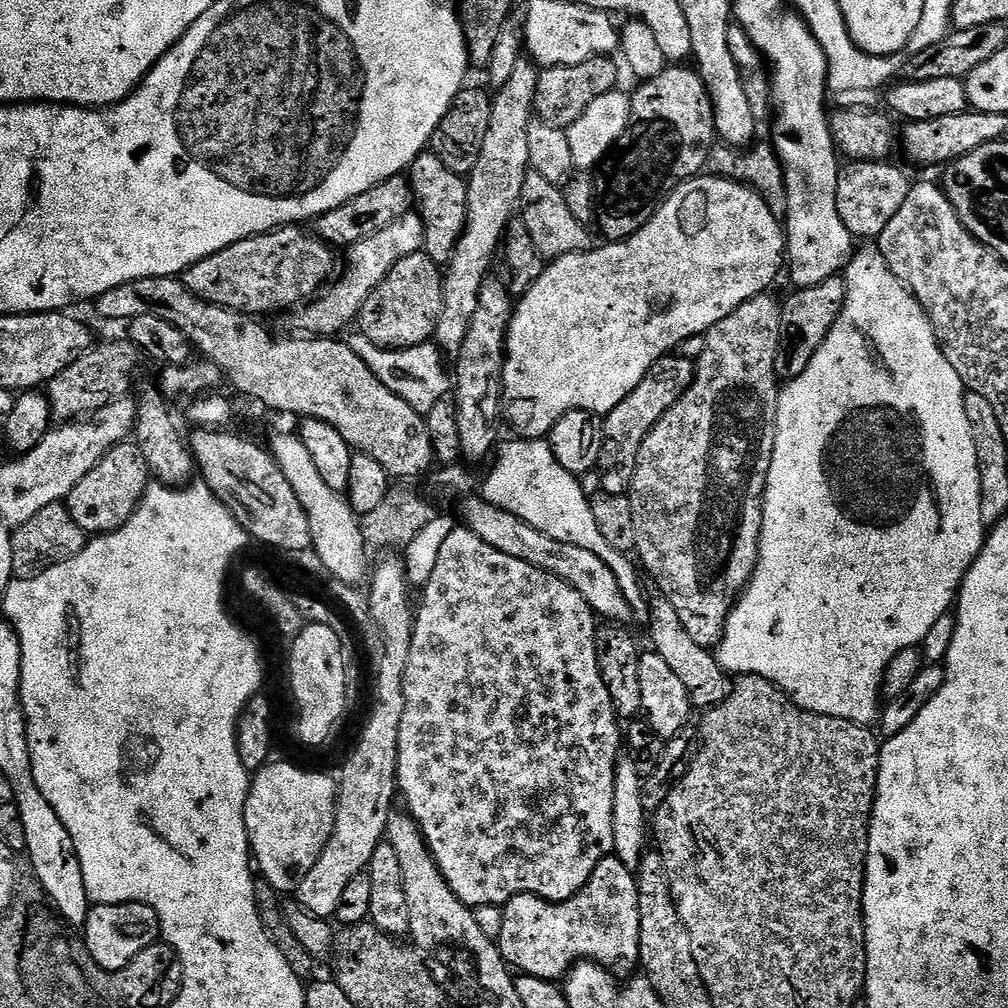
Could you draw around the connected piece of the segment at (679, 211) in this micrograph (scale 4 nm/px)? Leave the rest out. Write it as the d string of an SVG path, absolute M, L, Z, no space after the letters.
M701 174L691 180L677 186L666 197L658 211L646 222L646 226L638 229L633 236L629 236L623 242L605 243L605 248L593 247L591 252L579 252L578 254L566 254L562 258L551 261L545 267L544 272L532 285L526 289L515 301L512 310L512 321L508 327L508 348L504 351L504 373L502 374L502 416L513 428L517 437L526 440L539 440L547 437L553 426L568 412L590 412L593 416L601 418L608 415L642 378L663 356L675 353L679 344L687 340L703 337L715 324L722 322L742 302L750 302L750 298L765 295L768 288L776 280L776 275L782 272L786 264L786 232L781 221L766 206L766 202L753 188L747 188L744 184L735 184L733 180L724 180L721 176Z

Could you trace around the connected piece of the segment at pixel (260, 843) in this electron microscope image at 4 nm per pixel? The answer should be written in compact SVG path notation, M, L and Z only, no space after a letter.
M275 762L269 763L251 777L244 811L248 847L259 875L276 893L295 893L302 878L306 878L306 874L314 870L314 862L318 862L334 830L337 787L337 781L333 777L331 780L324 772L307 772L306 769L295 768L292 764L275 764Z

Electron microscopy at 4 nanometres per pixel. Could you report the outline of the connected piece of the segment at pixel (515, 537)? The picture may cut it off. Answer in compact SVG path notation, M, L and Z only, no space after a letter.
M483 495L465 496L459 501L459 504L460 516L464 519L461 520L463 527L468 528L478 538L482 538L482 542L486 542L486 546L494 546L494 550L498 550L502 554L510 554L510 558L530 562L530 566L541 568L562 578L562 582L566 582L574 590L578 590L578 594L582 594L582 598L586 598L586 602L601 621L607 622L609 625L631 625L634 613L630 602L626 602L626 598L622 594L622 586L618 586L614 572L610 570L610 566L606 566L606 562L602 562L602 558L598 558L598 554L594 554L590 550L582 550L582 546L558 542L554 538L542 534L542 530L534 530L534 526L530 526L526 522L522 522L522 518L514 518L514 514L494 506L489 500L484 499Z

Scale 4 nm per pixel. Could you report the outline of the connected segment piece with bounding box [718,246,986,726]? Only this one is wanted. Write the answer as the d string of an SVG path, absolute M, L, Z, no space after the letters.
M864 246L864 249L857 251L852 259L848 261L842 275L846 286L846 298L842 310L838 314L838 322L830 330L828 337L822 342L822 346L810 358L810 366L798 374L798 378L787 381L780 390L780 403L776 410L776 437L774 438L774 450L770 458L770 470L768 471L768 481L764 491L764 513L762 514L762 530L760 531L760 557L756 563L756 569L748 580L747 586L740 594L740 599L732 608L728 615L728 620L724 624L724 636L718 645L718 659L724 671L729 674L742 676L761 676L763 680L768 680L775 684L788 699L793 700L802 710L822 714L830 718L842 718L855 724L872 726L877 723L882 711L882 685L884 683L884 671L886 666L890 666L890 658L898 654L898 650L906 650L923 645L924 639L934 627L934 622L938 618L949 615L950 609L955 605L956 597L960 590L960 584L964 581L964 576L972 568L972 564L978 558L978 554L984 549L984 537L986 535L986 525L982 518L982 478L978 470L978 450L974 450L974 434L970 426L970 418L966 418L966 406L964 405L964 393L966 391L963 382L958 378L958 370L946 358L940 349L940 343L936 340L936 335L932 329L930 318L922 310L922 306L912 296L911 290L892 273L890 266L886 266L886 258L872 246Z

